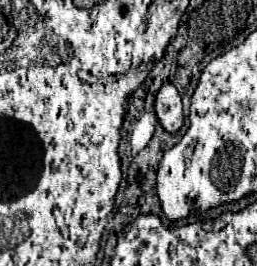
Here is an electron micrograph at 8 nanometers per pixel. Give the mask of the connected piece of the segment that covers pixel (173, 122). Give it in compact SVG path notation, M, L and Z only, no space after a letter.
M163 84L155 96L155 114L163 130L177 132L183 126L181 96L173 84Z

